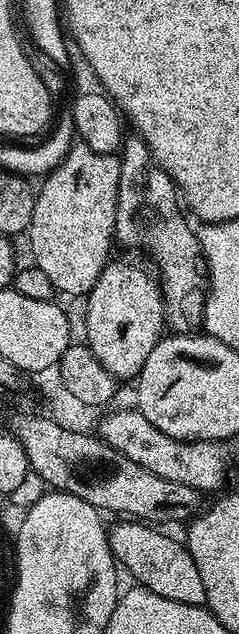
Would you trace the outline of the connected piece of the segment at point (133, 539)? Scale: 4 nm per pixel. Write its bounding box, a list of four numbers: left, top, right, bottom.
[108,519,206,606]

